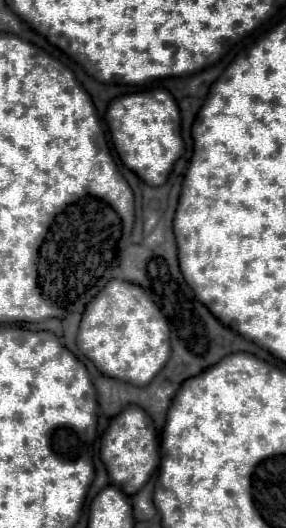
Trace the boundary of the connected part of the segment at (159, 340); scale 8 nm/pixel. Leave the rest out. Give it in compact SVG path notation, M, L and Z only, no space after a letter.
M113 279L87 305L79 325L79 351L107 375L131 385L147 385L171 355L169 323L147 291L139 285Z

